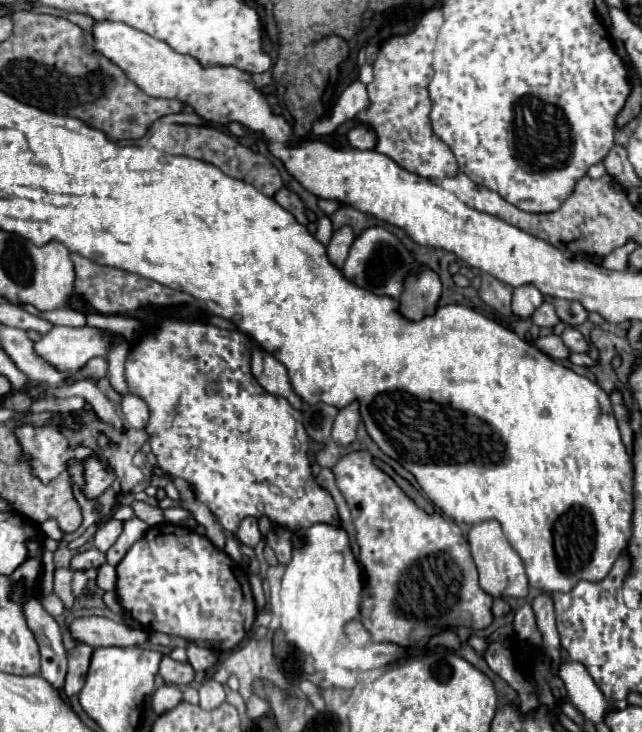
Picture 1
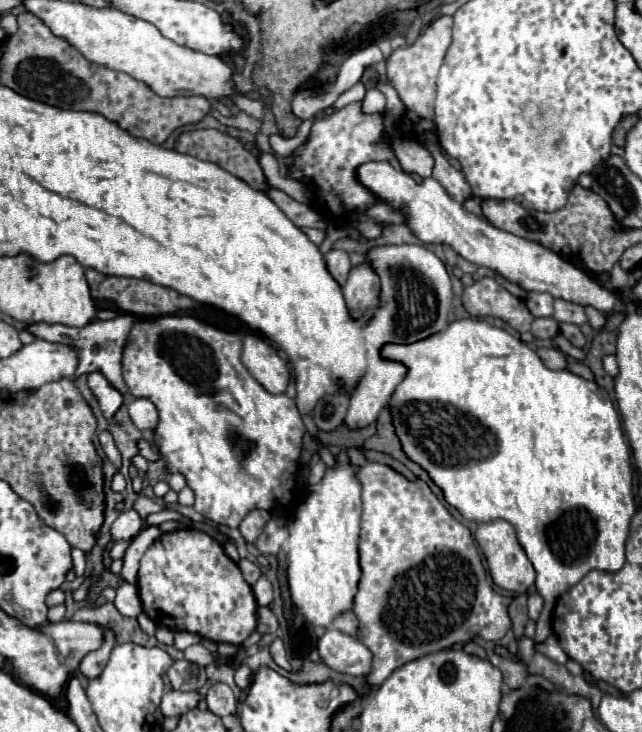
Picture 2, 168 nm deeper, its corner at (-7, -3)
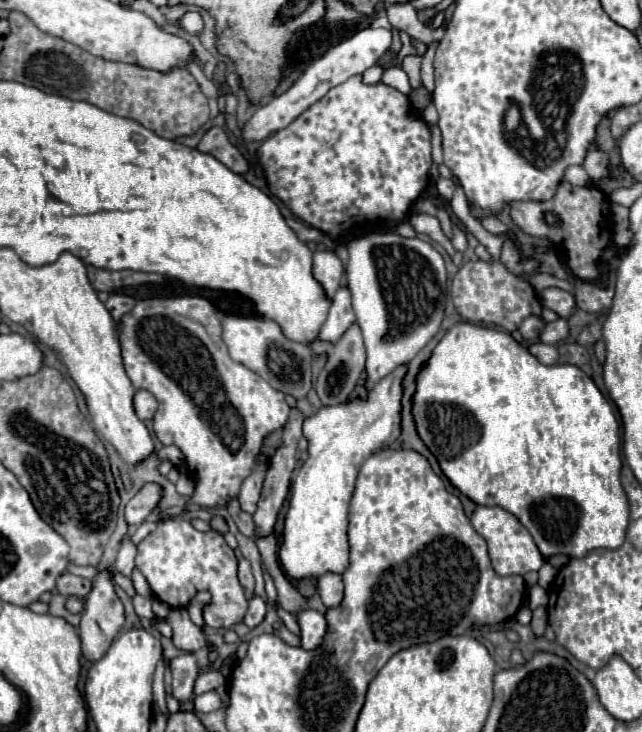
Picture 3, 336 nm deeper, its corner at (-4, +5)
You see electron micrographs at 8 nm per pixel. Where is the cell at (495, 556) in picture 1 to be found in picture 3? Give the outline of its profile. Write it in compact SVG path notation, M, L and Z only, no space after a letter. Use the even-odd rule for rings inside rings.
M476 506L470 522L472 522L474 530L486 540L488 554L490 554L490 560L492 560L492 568L496 570L498 576L524 576L526 572L538 570L544 564L544 558L538 552L530 532L510 512L506 512L498 506L492 506L492 508Z

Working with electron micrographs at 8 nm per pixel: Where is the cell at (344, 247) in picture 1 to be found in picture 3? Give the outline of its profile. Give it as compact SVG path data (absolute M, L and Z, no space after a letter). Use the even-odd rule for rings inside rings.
M318 250L314 252L314 278L322 284L328 298L334 296L334 292L340 288L340 280L344 274L344 264L336 256L336 252L330 250Z

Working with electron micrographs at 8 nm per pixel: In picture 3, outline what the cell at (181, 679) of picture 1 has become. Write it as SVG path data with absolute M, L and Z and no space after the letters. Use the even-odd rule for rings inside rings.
M180 654L170 660L174 698L186 702L192 698L192 686L198 678L198 662L194 654Z

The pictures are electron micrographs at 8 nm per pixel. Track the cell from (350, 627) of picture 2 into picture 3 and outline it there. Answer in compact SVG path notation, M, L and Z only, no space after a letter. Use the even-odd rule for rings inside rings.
M324 574L320 580L318 580L318 594L324 602L326 608L338 608L342 604L342 598L344 598L344 586L342 586L342 576L338 574Z

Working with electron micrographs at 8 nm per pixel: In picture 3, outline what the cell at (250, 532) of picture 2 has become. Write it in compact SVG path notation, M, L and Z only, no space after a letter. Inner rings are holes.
M258 464L254 468L254 472L244 480L242 484L242 490L240 490L240 496L238 496L238 502L240 502L240 508L248 514L254 514L256 512L256 504L260 500L260 490L262 490L262 482L264 482L264 474L266 474L266 464Z

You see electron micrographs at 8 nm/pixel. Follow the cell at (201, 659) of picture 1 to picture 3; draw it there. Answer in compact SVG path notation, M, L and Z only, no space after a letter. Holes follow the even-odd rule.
M170 610L168 622L174 630L172 642L176 648L180 648L184 652L198 652L200 648L206 646L206 638L204 638L202 630L196 624L192 624L186 610Z

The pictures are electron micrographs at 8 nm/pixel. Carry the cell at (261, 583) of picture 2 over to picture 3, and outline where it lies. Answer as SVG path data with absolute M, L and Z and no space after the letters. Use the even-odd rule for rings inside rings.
M254 596L250 600L248 612L244 616L244 624L248 624L250 628L254 628L254 626L258 626L264 620L264 614L266 614L266 602L260 596Z

